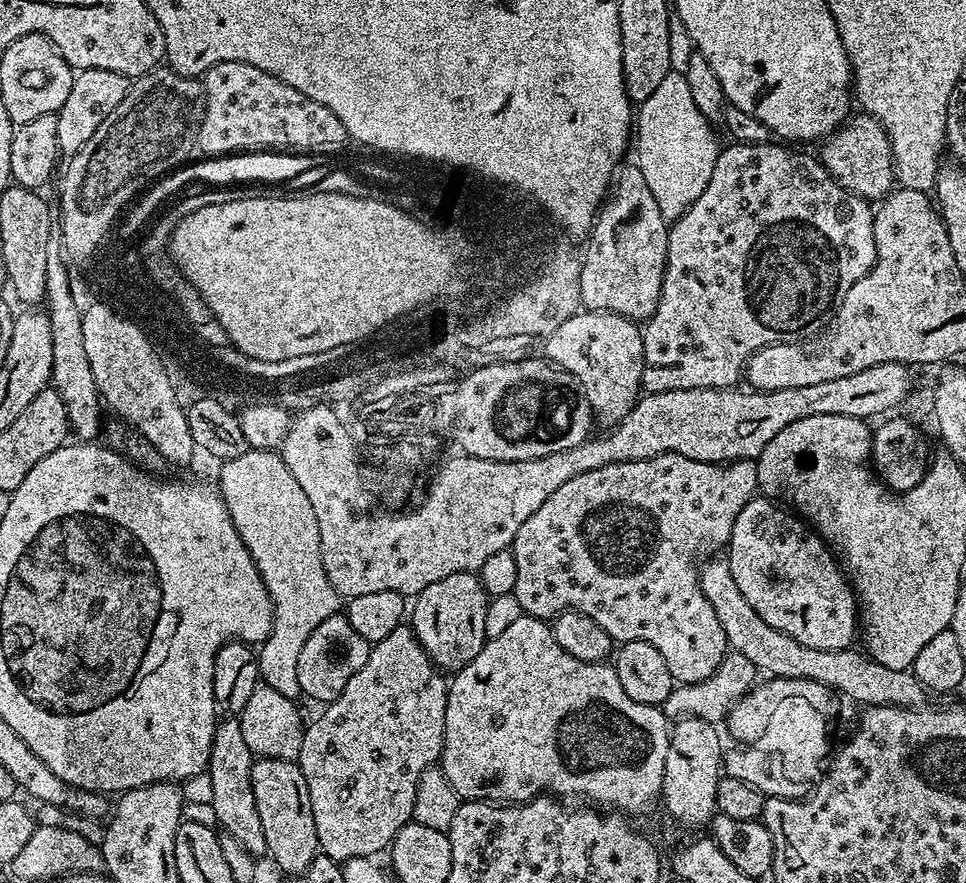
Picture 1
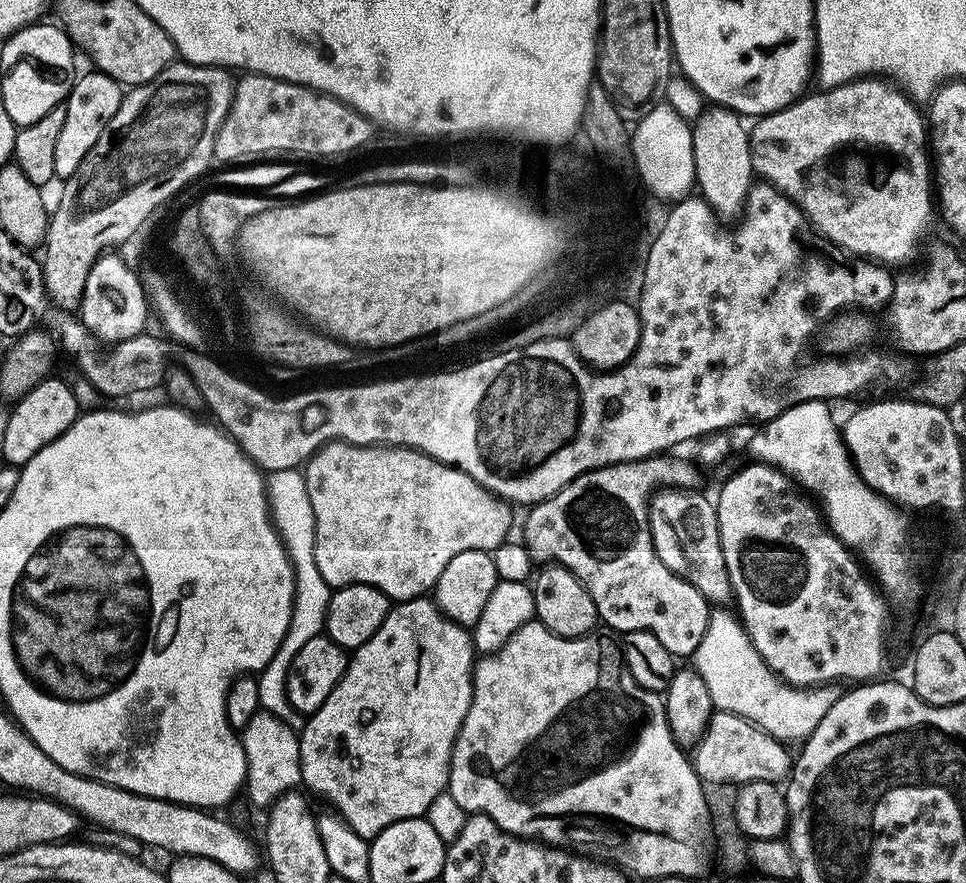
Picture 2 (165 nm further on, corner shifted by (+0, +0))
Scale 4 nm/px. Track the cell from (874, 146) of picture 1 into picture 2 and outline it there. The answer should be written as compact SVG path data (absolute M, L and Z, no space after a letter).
M861 78L851 80L849 84L843 84L837 88L816 90L813 96L805 94L800 99L795 100L794 103L787 104L782 110L759 117L751 125L748 141L752 151L752 167L755 175L763 178L772 187L784 193L785 196L794 198L796 203L800 205L800 211L808 219L809 225L829 245L835 246L837 249L845 248L845 250L840 250L845 253L853 252L856 258L867 258L869 261L879 262L884 266L893 266L892 264L900 264L903 260L908 260L915 254L916 247L919 246L920 239L923 238L924 231L927 230L928 223L932 220L934 168L930 163L930 132L926 127L925 117L911 104L913 101L895 83L892 83L892 85L887 84L887 82L892 83L884 78Z

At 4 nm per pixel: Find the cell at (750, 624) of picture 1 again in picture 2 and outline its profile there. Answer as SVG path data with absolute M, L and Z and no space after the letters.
M664 486L651 497L652 545L660 561L674 574L693 584L705 600L713 605L724 604L727 600L729 603L733 599L732 583L722 554L716 506L711 499L694 491L691 487Z

